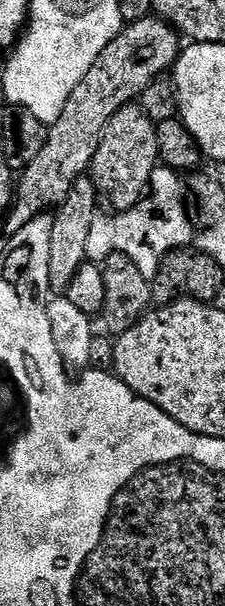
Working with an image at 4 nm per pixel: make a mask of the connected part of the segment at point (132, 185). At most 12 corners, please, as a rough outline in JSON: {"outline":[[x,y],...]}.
{"outline":[[138,104],[109,120],[91,161],[95,193],[133,209],[160,165]]}

